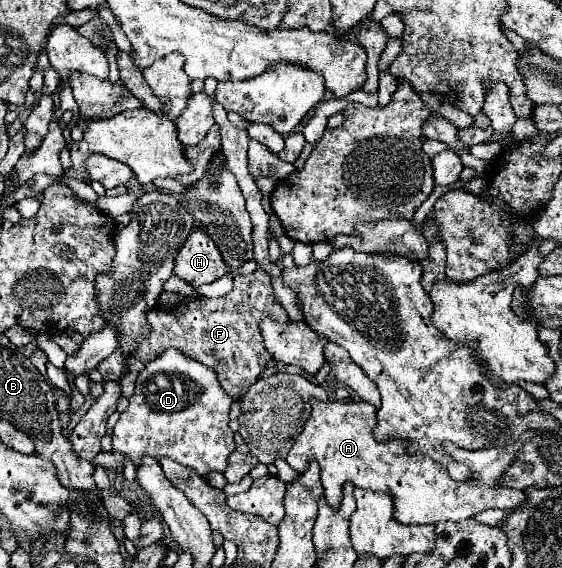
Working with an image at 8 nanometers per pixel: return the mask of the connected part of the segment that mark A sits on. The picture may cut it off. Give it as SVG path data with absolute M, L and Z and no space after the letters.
M313 400L313 412L311 418L307 420L307 424L303 426L301 436L295 440L289 456L287 456L287 464L303 474L303 470L307 470L309 458L315 458L321 466L321 482L325 488L325 500L329 506L337 506L339 508L339 500L341 500L341 490L345 482L353 482L353 486L357 488L365 488L365 490L381 490L387 492L393 500L395 500L395 512L393 518L401 524L435 524L441 520L467 520L471 516L475 516L477 512L483 512L487 508L501 508L505 512L511 512L515 506L519 506L519 502L523 502L525 492L521 490L511 490L511 488L501 488L499 486L499 474L503 474L503 470L511 464L515 452L519 452L519 448L523 446L523 442L527 442L529 438L535 436L535 432L525 432L522 434L519 442L502 448L485 448L485 450L463 450L457 448L455 444L449 442L449 452L457 462L467 464L473 470L473 478L469 482L455 482L449 474L447 468L427 456L421 454L409 454L405 450L405 442L403 440L387 440L387 442L377 442L373 436L373 428L375 428L375 408L367 402L319 402Z

